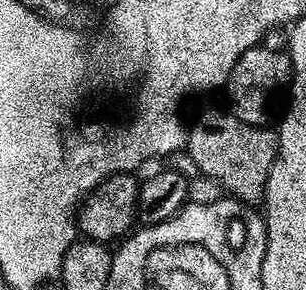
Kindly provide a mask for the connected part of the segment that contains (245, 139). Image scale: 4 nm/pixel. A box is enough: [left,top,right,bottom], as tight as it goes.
[185,108,277,204]

